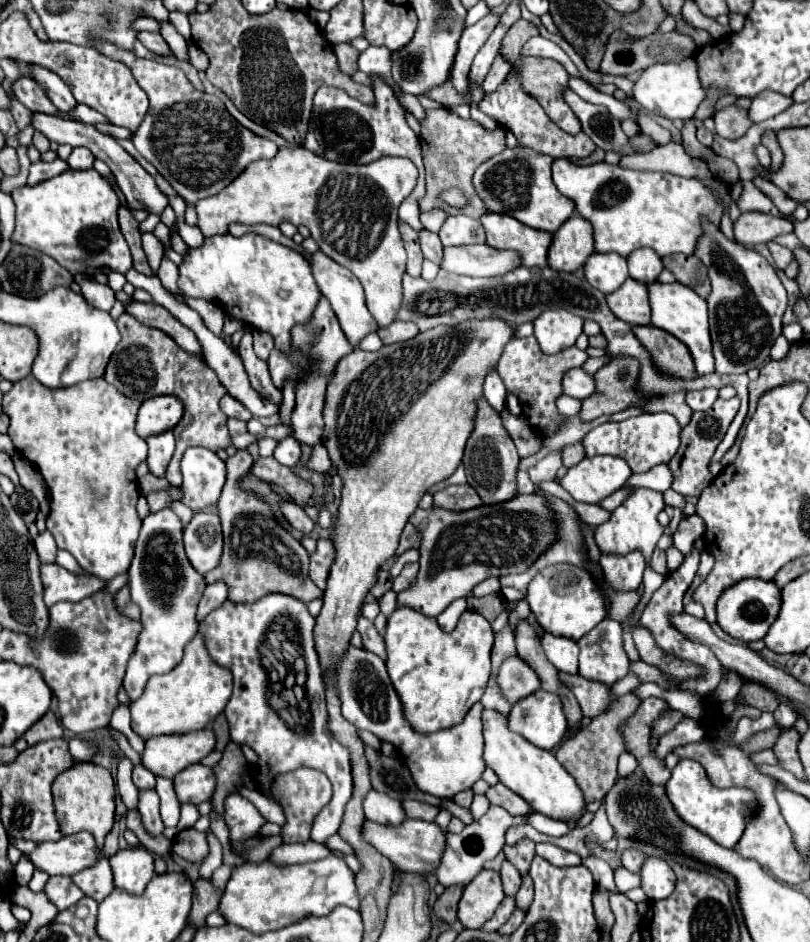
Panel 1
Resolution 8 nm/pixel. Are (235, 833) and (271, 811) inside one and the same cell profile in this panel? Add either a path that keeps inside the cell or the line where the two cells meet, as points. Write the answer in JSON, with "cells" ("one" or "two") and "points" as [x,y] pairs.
{"cells":"two","points":[[237,789],[239,793],[242,796],[244,796],[244,798],[250,800],[256,806],[256,808],[258,808],[263,818],[265,818],[265,822]]}

